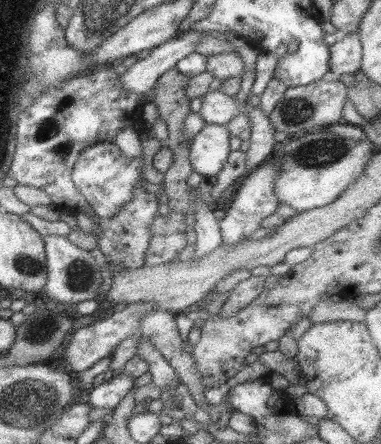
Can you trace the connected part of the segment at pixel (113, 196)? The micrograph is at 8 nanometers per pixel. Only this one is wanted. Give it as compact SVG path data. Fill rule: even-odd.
M104 141L84 148L72 166L71 182L85 198L93 213L100 218L112 218L122 207L130 202L135 186L144 186L142 176L143 159L127 158L113 142Z

